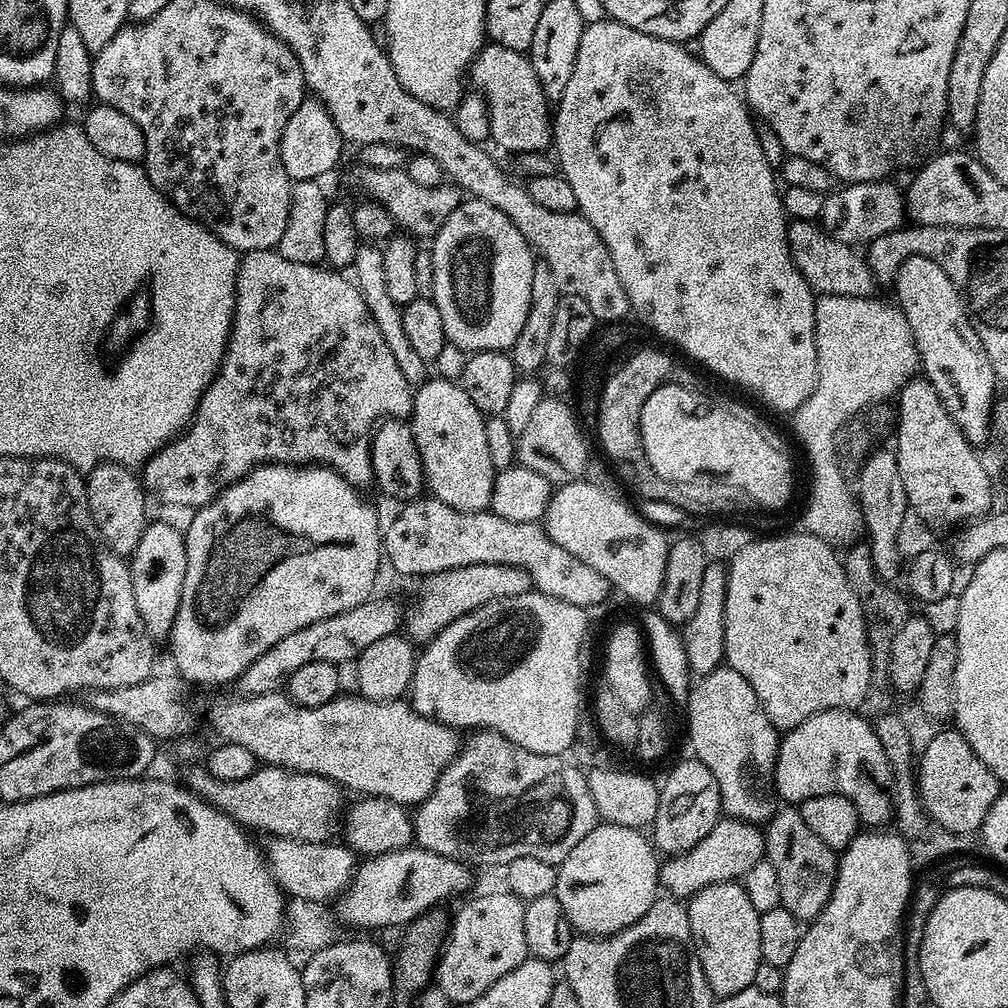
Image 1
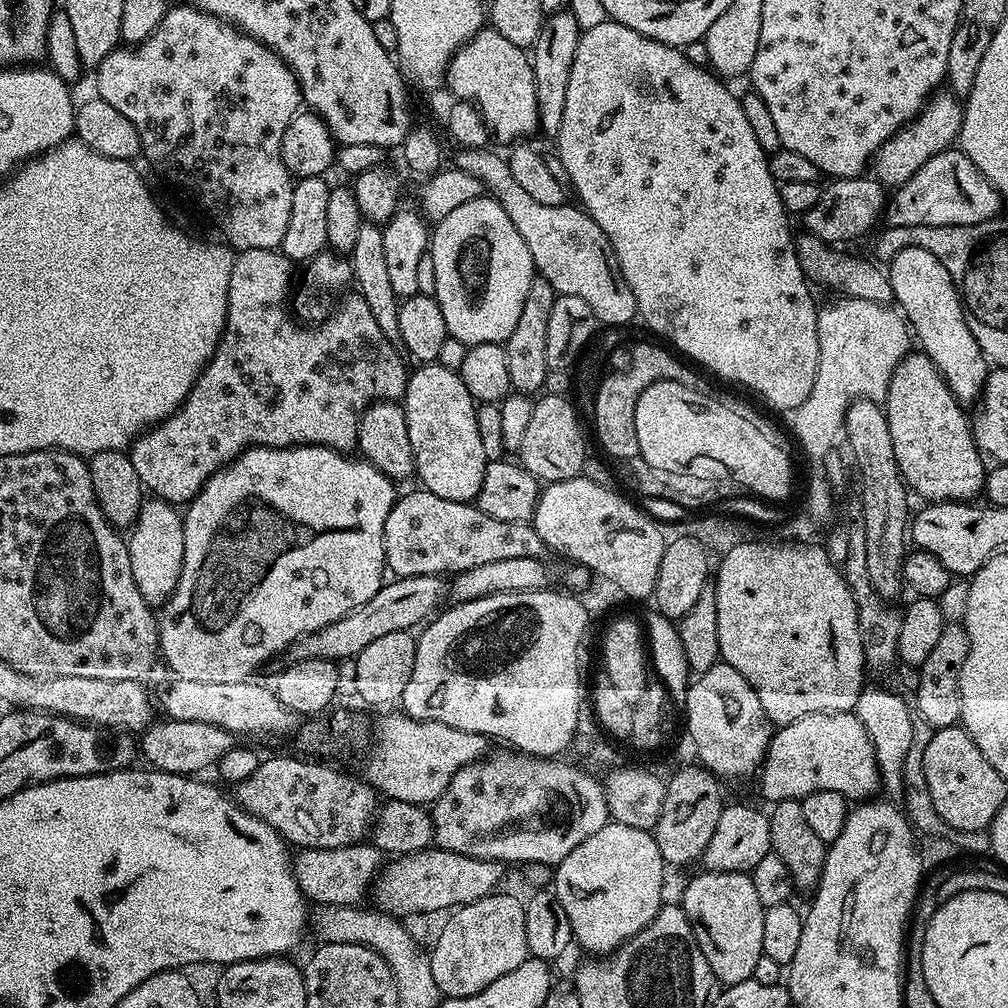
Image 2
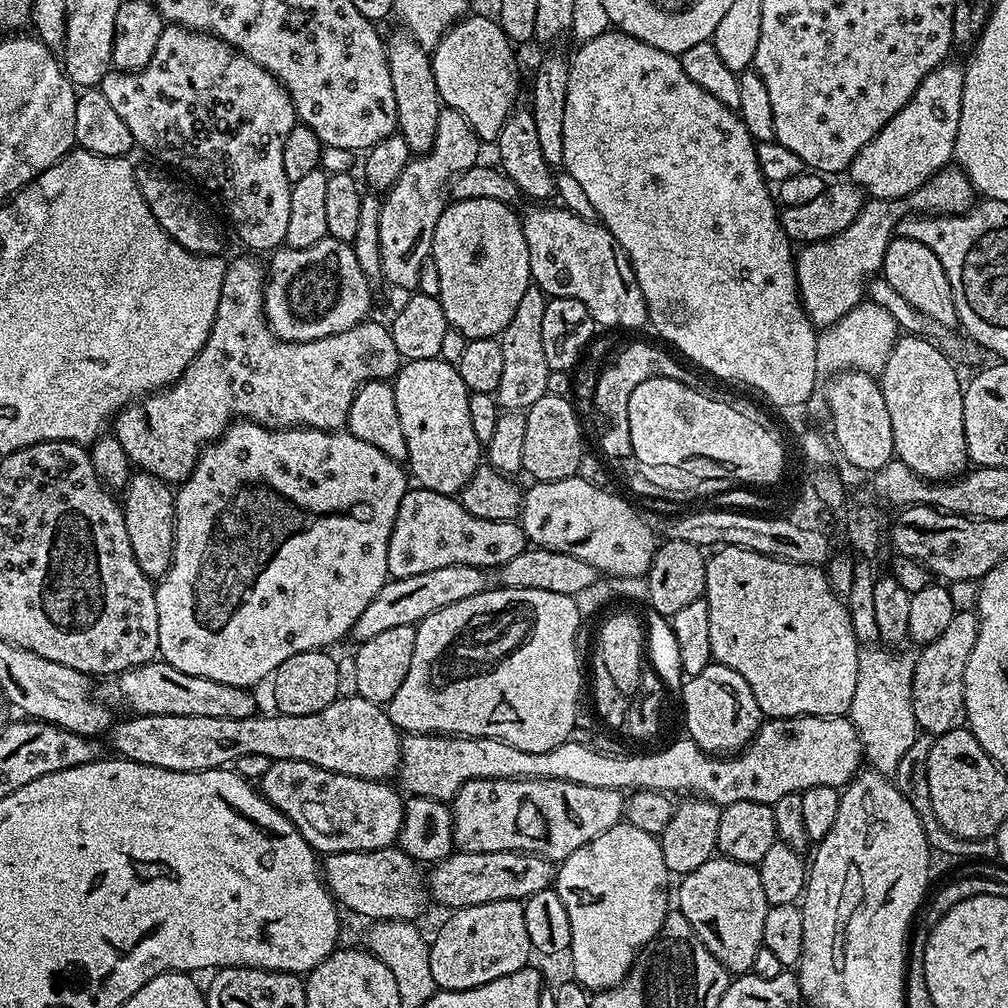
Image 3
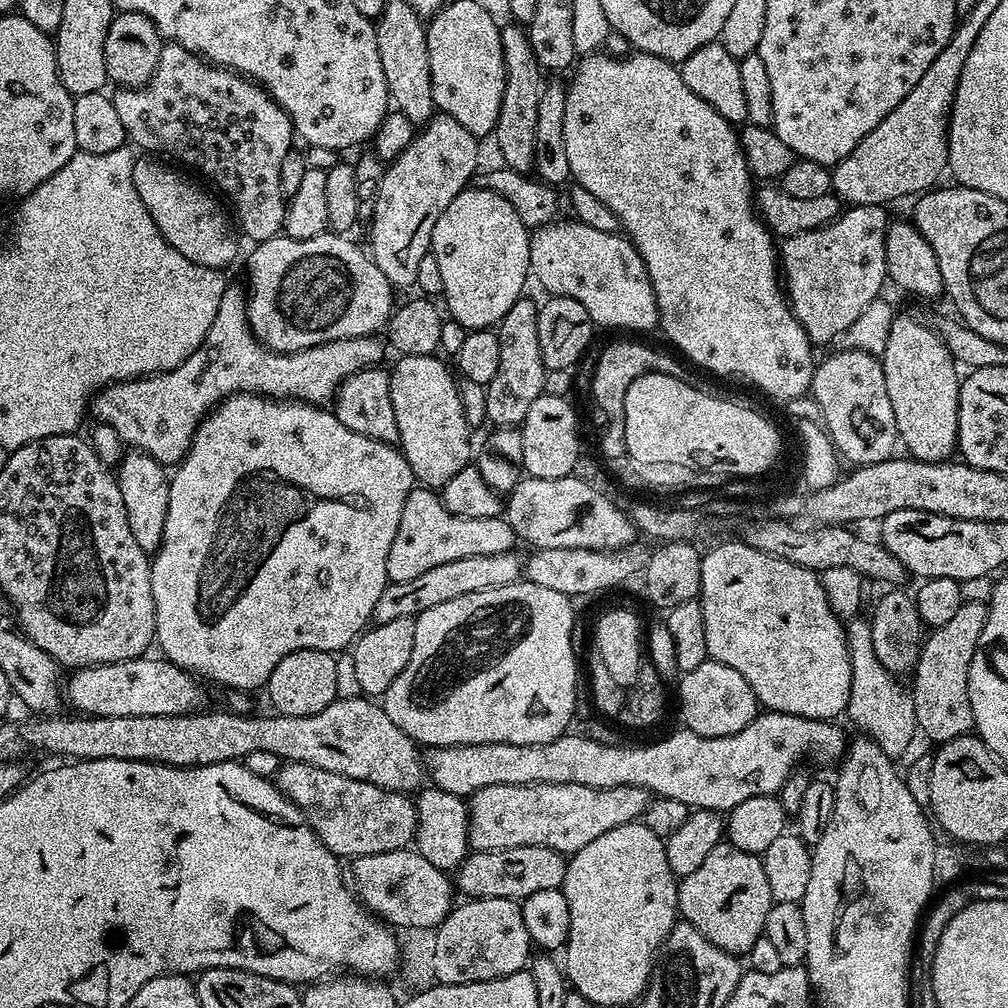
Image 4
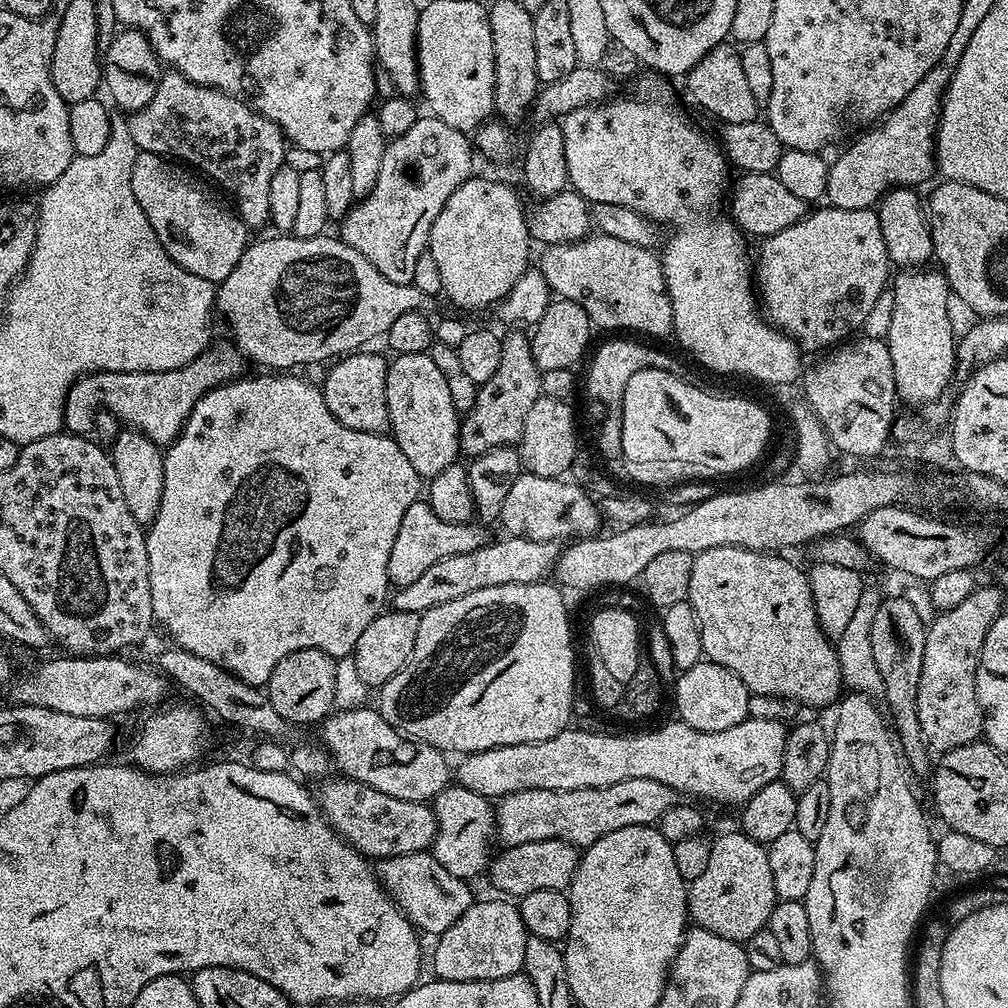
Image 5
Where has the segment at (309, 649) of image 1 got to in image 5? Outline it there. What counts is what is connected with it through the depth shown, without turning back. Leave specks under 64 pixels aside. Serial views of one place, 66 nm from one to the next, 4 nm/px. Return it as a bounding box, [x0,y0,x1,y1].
[390,535,562,614]

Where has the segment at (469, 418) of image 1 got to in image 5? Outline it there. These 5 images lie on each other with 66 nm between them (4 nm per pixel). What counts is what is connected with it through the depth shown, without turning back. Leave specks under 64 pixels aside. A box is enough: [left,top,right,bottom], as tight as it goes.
[386,352,461,478]

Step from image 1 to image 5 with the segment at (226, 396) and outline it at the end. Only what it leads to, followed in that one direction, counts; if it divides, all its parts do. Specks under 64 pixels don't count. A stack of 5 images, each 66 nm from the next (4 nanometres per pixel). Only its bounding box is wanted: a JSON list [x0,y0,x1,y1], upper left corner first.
[64,342,246,446]

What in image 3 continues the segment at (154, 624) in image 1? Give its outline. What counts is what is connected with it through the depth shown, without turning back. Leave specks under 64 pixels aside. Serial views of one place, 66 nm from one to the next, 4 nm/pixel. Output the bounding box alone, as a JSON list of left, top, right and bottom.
[122,471,176,578]

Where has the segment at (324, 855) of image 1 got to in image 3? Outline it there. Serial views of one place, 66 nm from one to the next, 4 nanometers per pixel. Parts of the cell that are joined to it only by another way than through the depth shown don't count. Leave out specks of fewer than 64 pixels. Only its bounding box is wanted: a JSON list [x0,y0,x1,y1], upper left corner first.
[322,846,430,921]

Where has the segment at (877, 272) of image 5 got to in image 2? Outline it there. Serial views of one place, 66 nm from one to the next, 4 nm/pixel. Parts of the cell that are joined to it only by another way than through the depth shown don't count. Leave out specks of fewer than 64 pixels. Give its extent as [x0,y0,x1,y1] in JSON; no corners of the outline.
[886,146,1002,227]

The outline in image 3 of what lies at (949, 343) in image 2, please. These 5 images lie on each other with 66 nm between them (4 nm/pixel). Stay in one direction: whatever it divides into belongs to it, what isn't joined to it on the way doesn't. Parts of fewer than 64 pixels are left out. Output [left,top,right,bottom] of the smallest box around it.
[882,236,957,327]

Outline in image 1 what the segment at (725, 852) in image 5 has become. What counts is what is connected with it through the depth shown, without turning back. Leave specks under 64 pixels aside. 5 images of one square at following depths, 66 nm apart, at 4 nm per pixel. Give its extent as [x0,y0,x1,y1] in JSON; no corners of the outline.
[686,880,762,998]

